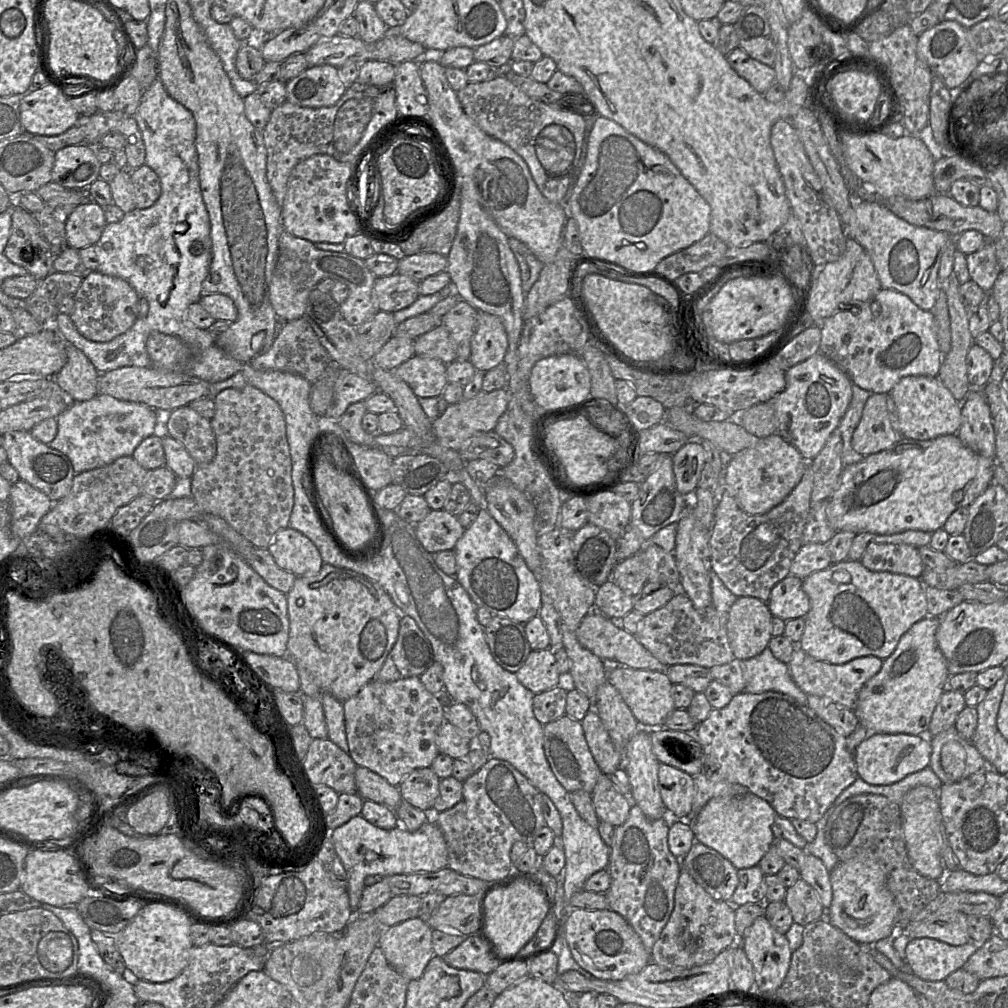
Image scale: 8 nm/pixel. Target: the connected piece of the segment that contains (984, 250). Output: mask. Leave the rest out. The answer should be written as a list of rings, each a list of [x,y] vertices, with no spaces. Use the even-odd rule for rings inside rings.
[[[985,238],[985,244],[976,252],[966,255],[970,279],[986,293],[990,293],[1001,272],[995,255],[994,241]]]

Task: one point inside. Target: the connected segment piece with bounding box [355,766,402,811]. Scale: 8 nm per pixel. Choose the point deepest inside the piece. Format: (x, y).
(371, 786)

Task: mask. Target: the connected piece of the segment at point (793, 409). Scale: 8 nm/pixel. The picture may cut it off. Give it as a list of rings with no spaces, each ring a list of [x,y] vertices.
[[[821,352],[788,369],[785,372],[785,378],[785,389],[772,398],[777,418],[777,433],[796,447],[806,461],[812,461],[823,449],[846,412],[852,399],[852,381],[843,369]]]

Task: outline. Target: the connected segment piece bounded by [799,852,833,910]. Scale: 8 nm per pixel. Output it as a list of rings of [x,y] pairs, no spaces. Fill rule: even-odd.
[[[805,852],[805,861],[799,871],[800,878],[817,892],[823,907],[827,910],[832,903],[832,886],[830,872],[816,856]]]

